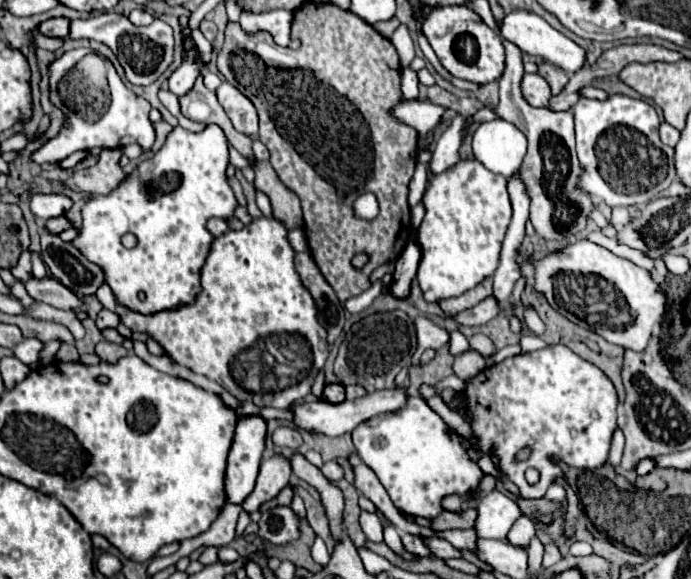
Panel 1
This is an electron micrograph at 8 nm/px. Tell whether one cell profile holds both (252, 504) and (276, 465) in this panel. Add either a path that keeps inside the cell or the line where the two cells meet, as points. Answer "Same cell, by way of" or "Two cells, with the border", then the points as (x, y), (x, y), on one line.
Same cell, by way of (253, 499)

